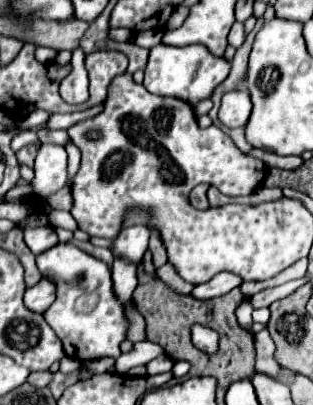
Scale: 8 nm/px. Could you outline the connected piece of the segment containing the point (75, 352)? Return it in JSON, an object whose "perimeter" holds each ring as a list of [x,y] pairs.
{"perimeter":[[[59,243],[37,255],[37,267],[43,277],[57,285],[57,299],[43,315],[61,339],[65,355],[81,363],[101,357],[117,359],[121,355],[121,343],[127,339],[129,319],[113,291],[111,269],[71,243]]]}

